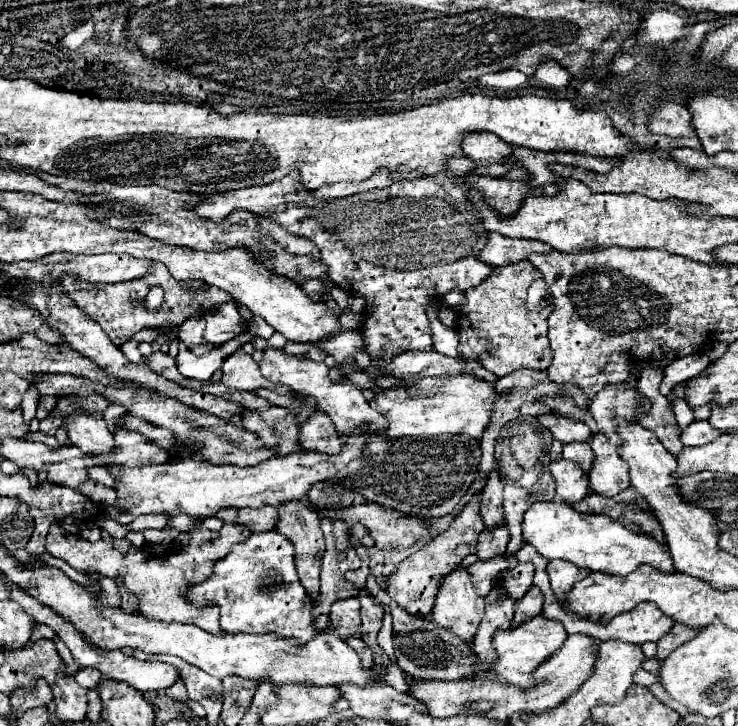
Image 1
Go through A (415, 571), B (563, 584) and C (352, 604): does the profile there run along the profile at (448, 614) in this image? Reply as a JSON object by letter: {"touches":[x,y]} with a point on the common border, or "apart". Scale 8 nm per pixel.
{"A":{"touches":[438,586]},"B":"apart","C":"apart"}

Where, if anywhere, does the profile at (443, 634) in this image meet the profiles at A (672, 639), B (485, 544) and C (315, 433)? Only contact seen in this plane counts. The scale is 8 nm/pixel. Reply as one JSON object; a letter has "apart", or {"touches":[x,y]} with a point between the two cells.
{"A":"apart","B":"apart","C":"apart"}

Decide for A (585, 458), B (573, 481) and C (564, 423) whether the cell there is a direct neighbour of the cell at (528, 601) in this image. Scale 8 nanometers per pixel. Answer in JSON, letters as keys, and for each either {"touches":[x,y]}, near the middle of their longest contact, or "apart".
{"A":"apart","B":"apart","C":"apart"}

